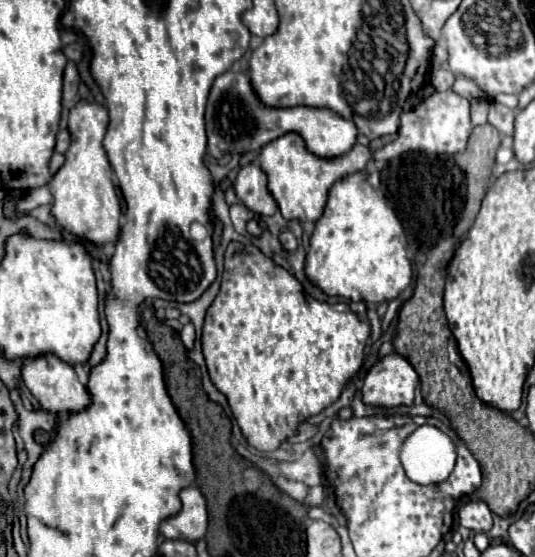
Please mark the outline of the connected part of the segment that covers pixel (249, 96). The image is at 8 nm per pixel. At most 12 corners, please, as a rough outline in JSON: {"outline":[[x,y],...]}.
{"outline":[[243,72],[211,88],[207,152],[259,150],[295,132],[345,156],[357,126],[327,108],[267,108]]}

